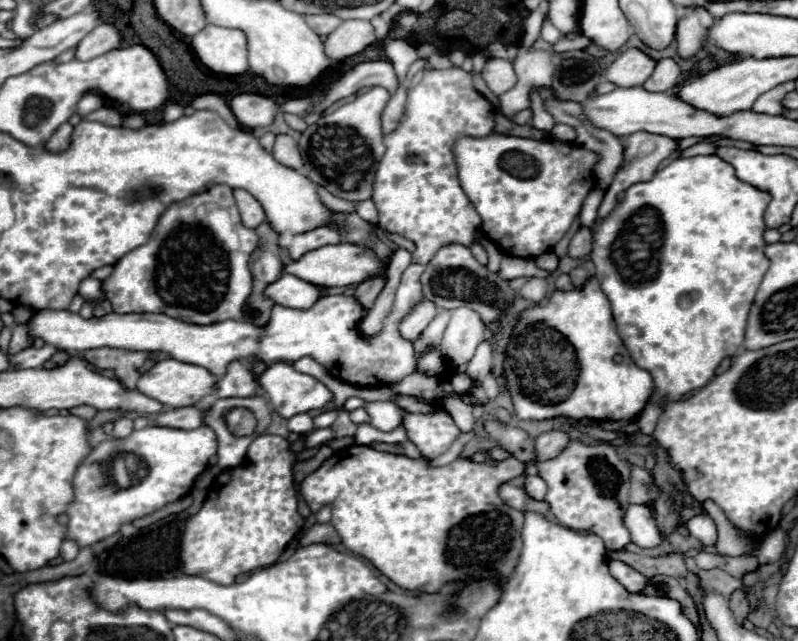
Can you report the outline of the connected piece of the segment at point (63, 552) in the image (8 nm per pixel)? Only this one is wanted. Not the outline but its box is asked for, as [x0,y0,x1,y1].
[60,539,80,561]

